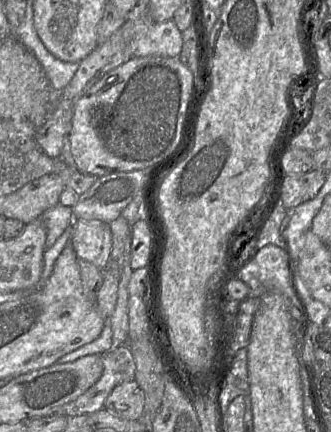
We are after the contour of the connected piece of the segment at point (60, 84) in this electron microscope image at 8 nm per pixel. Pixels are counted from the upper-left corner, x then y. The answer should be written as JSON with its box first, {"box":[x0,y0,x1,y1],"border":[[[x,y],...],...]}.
{"box":[19,40,79,92],"border":[[[19,40],[37,58],[43,67],[51,88],[61,92],[76,73],[79,62],[66,62],[52,55],[46,47],[38,50],[29,40]]]}

